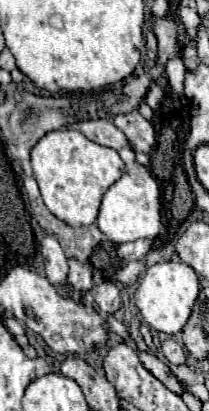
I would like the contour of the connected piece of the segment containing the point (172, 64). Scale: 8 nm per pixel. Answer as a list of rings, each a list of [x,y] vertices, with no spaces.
[[[170,59],[166,63],[166,75],[168,75],[168,81],[170,81],[170,87],[174,91],[176,97],[182,97],[184,95],[184,75],[186,75],[186,67],[182,63],[182,59]]]

